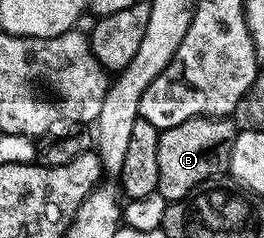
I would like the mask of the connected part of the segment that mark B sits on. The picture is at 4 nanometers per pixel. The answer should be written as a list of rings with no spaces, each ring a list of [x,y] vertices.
[[[193,117],[176,127],[161,130],[158,135],[160,179],[157,193],[164,195],[167,203],[184,201],[199,187],[210,183],[205,181],[225,174],[230,168],[232,143],[239,132],[230,117]]]

